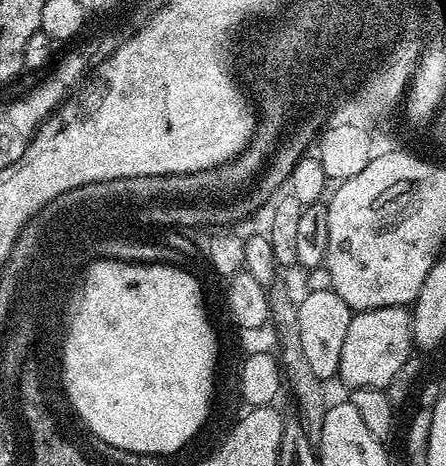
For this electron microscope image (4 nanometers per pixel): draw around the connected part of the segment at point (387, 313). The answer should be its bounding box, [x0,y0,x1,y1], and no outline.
[337,306,414,388]

